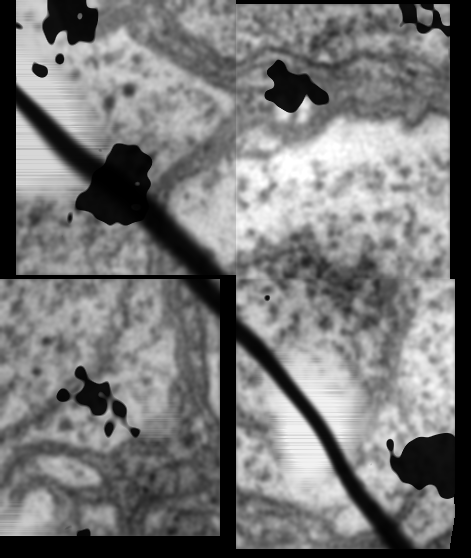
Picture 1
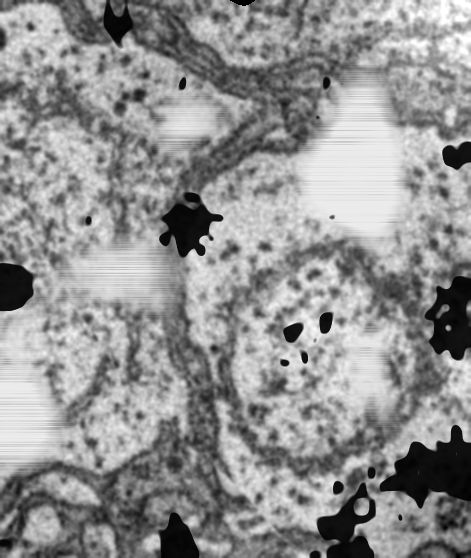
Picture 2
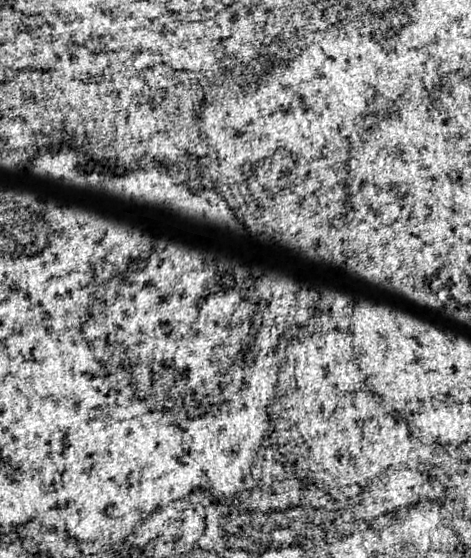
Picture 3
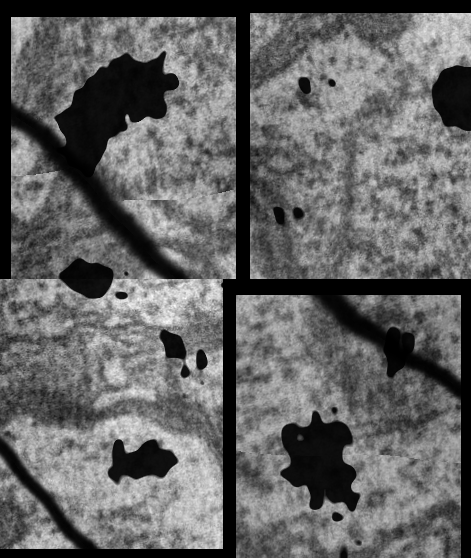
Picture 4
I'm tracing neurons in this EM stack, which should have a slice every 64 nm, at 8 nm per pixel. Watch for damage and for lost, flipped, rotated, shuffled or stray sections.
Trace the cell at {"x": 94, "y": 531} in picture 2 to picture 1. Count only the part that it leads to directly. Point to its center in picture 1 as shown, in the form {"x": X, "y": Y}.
{"x": 97, "y": 518}

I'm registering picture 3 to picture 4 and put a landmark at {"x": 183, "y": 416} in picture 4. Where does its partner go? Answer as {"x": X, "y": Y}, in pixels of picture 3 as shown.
{"x": 202, "y": 180}

